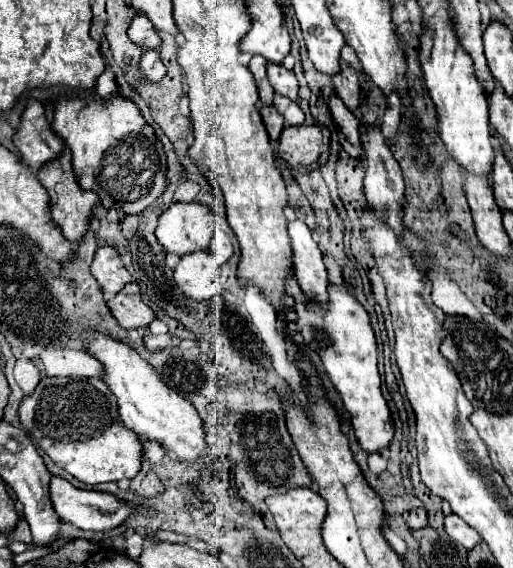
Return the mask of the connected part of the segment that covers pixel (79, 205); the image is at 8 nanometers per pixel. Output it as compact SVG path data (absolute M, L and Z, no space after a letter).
M64 150L62 156L58 160L54 160L54 164L46 164L46 168L40 168L40 172L36 174L40 184L46 188L46 192L50 194L50 210L52 210L52 220L62 228L64 236L74 244L78 244L78 240L84 238L88 224L90 224L90 216L94 210L94 204L98 202L98 196L94 196L94 192L86 192L82 188L78 188L76 176L74 176L74 168L72 168L72 158L70 152Z

